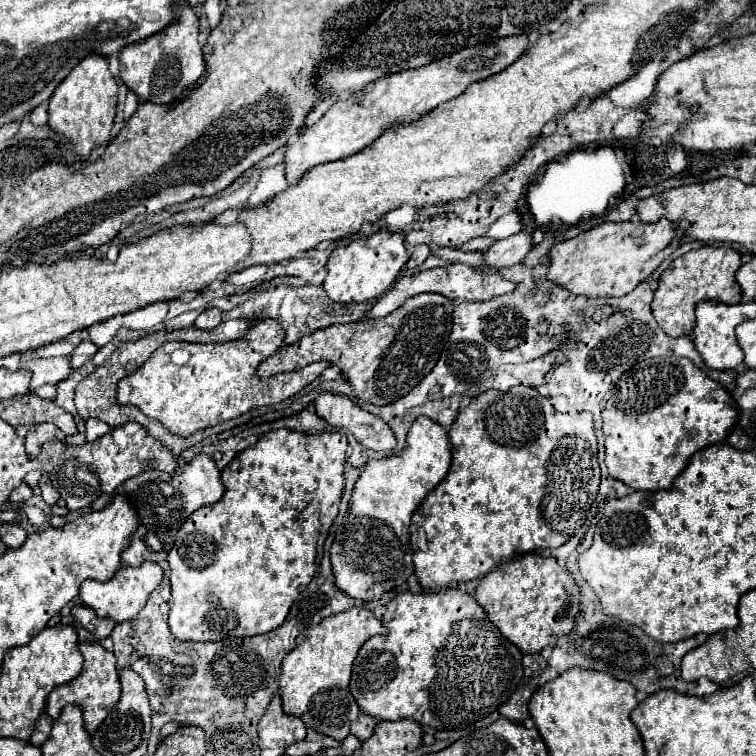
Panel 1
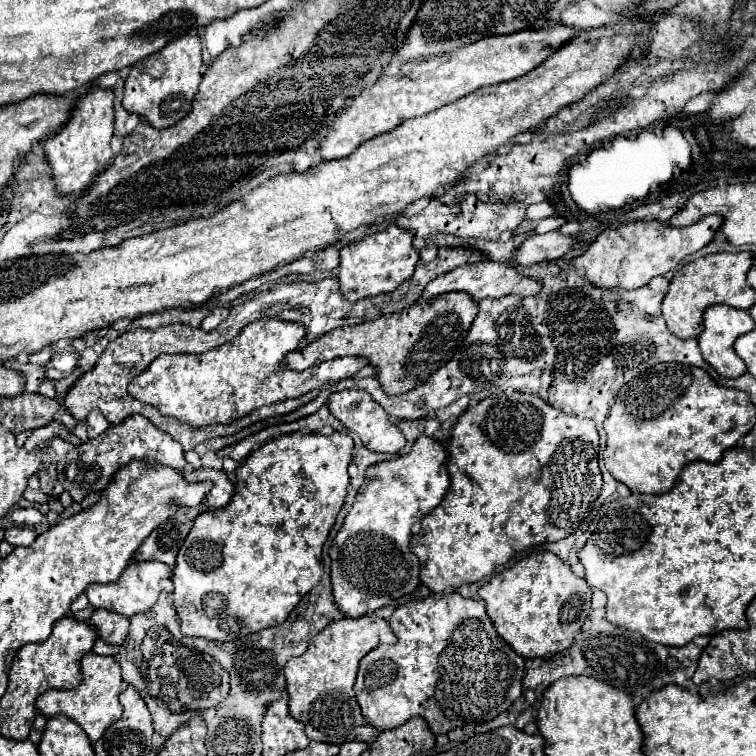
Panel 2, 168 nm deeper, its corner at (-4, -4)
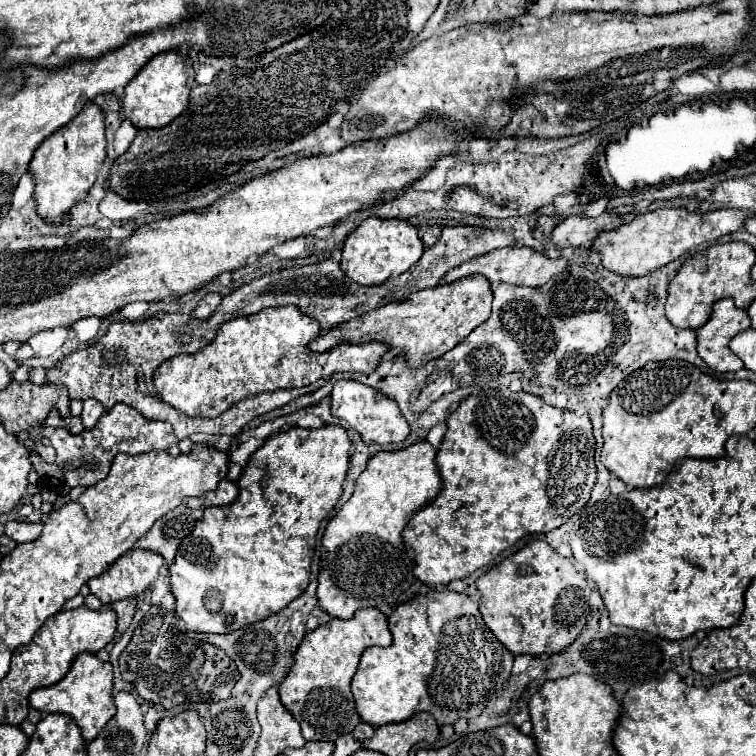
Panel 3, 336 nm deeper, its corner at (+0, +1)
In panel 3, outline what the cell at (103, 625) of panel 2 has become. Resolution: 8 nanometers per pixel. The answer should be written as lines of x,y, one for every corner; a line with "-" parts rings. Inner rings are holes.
122,599
118,603
114,603
114,611
118,613
118,629
120,633
124,633
136,613
136,599

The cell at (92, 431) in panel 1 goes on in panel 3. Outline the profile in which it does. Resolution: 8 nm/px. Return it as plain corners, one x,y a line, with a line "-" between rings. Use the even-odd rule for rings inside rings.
86,399
84,401
84,411
82,411
82,423
86,429
92,429
96,421
102,417
104,407
96,399

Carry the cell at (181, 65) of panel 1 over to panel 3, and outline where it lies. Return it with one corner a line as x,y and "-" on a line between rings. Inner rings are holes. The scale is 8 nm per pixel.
176,49
158,53
124,87
122,113
136,129
166,127
188,107
188,95
194,85
196,81
194,81
194,69
190,57
182,55

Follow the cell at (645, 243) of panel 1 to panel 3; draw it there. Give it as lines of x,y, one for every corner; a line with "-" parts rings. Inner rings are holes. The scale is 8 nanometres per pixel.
664,207
638,215
632,223
620,225
610,231
602,231
596,237
592,249
596,249
602,255
602,265
608,267
610,271
620,275
640,277
658,267
664,267
666,263
674,261
676,257
680,257
690,249
696,249
702,243
712,243
722,235
740,231
750,217
754,217
754,213
744,209
720,209
710,213
696,213
684,207
672,207
672,209

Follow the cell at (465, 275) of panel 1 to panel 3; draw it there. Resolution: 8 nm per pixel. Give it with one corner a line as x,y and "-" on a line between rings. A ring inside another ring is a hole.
502,247
496,251
490,251
488,255
480,255
468,263
462,263
460,267
454,267
442,283
452,283
456,279
468,277
468,275
484,275
492,285
496,283
514,283
514,285
528,285
528,287
540,287
544,285
550,277
560,275
568,267
568,261
564,257
558,259
548,259
544,253
538,253
530,247

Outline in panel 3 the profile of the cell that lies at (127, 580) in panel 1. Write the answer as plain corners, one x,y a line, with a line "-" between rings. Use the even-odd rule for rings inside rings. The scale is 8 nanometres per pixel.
134,547
102,575
90,579
88,587
104,605
110,605
120,599
140,595
148,585
154,583
162,565
162,555

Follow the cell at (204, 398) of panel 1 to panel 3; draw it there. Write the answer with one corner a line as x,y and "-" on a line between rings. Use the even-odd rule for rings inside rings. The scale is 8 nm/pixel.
284,305
276,309
264,309
252,317
236,317
228,323
224,323
214,337
210,345
204,349
190,353
190,355
176,355
162,363
162,367
156,369
154,383
158,389
160,399
166,399
168,405
176,407
178,411
186,413
188,417
218,417
228,407
232,407
236,401
264,393
264,391
276,391
276,389
288,389
288,387
306,387
322,377
330,377
340,371
358,371
358,373
372,373
382,361
382,355
390,351
386,343
374,341
374,343
363,343
351,345
341,343
325,353
314,353
310,351
310,341
320,335
320,323
316,319
310,319
304,315
298,307

